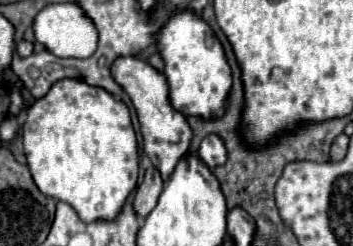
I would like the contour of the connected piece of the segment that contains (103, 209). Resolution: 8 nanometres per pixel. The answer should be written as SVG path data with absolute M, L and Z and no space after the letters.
M81 77L57 81L45 97L37 99L27 109L27 117L23 123L23 145L27 165L39 191L69 203L85 223L97 219L113 219L121 211L129 193L135 189L139 151L129 109L121 99L115 101L109 91L85 83L85 79Z

